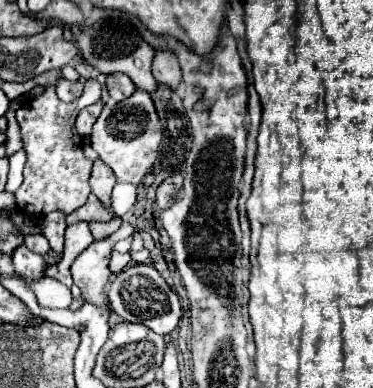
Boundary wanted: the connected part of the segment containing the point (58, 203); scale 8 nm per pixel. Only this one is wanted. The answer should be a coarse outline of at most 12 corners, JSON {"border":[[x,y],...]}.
{"border":[[86,79],[64,103],[54,87],[18,111],[26,151],[18,209],[72,213],[92,161],[74,121],[100,99]]}

